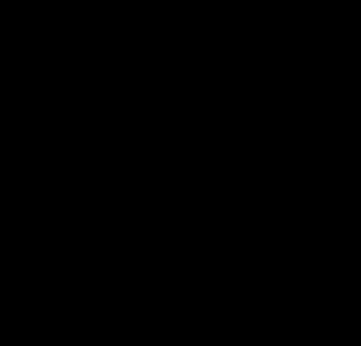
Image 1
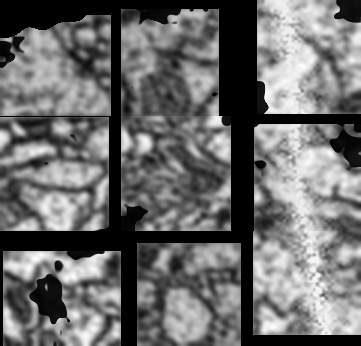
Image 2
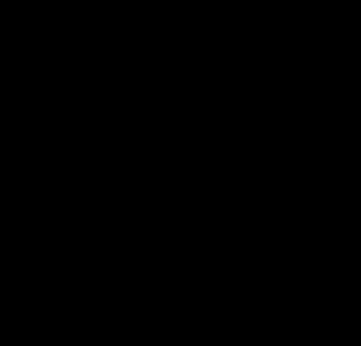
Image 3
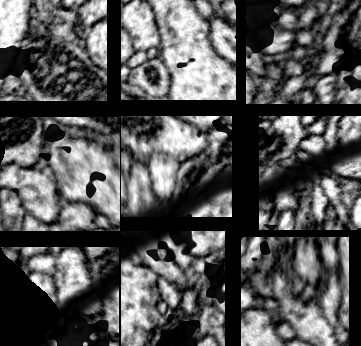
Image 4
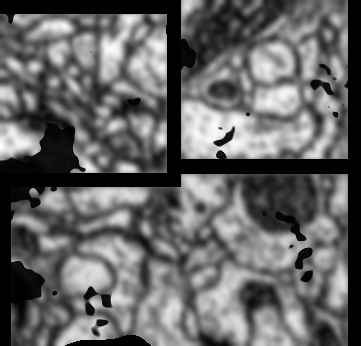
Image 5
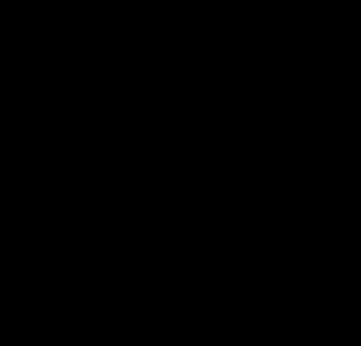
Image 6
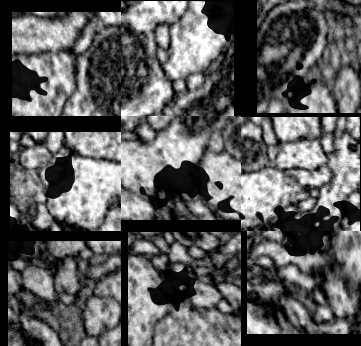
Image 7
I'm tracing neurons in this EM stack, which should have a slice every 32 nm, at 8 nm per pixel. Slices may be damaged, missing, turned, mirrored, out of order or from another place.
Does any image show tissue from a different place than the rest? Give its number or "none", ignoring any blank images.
2

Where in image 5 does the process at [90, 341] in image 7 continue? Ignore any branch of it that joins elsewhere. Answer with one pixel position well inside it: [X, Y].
[63, 314]

